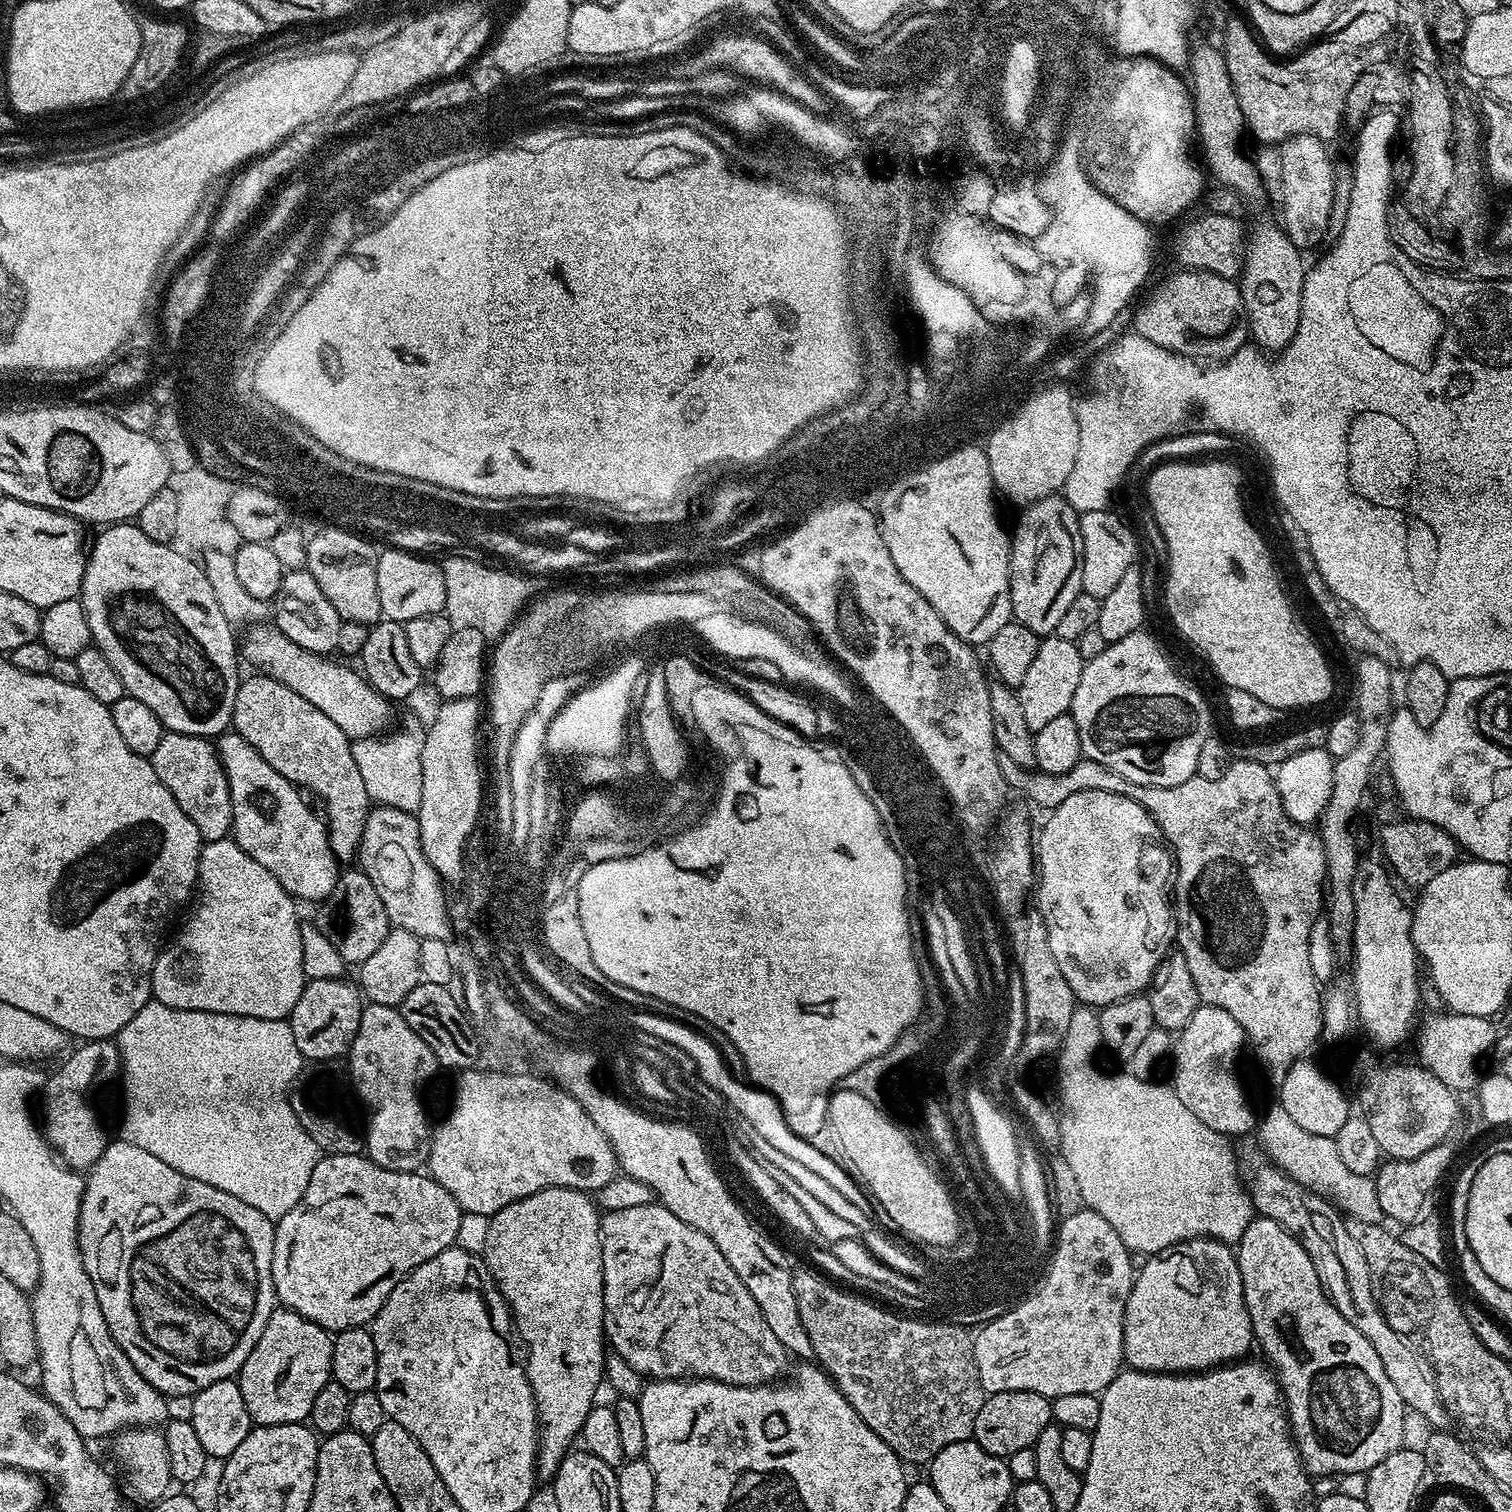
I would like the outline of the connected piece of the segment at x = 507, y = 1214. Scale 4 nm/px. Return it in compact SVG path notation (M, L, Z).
M547 1188L547 1189L546 1189L546 1190L542 1190L542 1191L541 1191L541 1192L535 1192L535 1193L534 1193L534 1194L530 1194L530 1195L529 1195L529 1196L527 1196L527 1197L526 1197L526 1198L522 1198L522 1199L521 1199L521 1200L519 1200L519 1201L518 1201L518 1202L514 1202L514 1203L513 1203L513 1204L511 1204L511 1205L510 1205L510 1206L506 1206L506 1207L505 1207L505 1208L503 1208L503 1209L502 1209L502 1210L498 1210L498 1211L497 1211L497 1212L495 1212L495 1214L493 1214L493 1216L492 1216L492 1217L491 1217L491 1218L490 1218L490 1219L489 1219L489 1229L488 1229L488 1231L487 1231L487 1233L486 1233L486 1244L485 1244L485 1248L484 1248L484 1251L483 1251L483 1253L482 1253L482 1255L483 1255L483 1257L484 1257L484 1261L485 1261L485 1262L486 1262L486 1266L487 1266L487 1267L488 1267L488 1269L489 1269L489 1270L490 1270L490 1274L491 1274L491 1275L492 1275L492 1276L493 1276L493 1278L494 1278L494 1279L496 1279L496 1284L497 1284L497 1285L498 1285L498 1287L499 1287L499 1288L500 1288L500 1293L501 1293L501 1294L502 1294L502 1295L504 1295L504 1300L505 1300L505 1301L506 1301L506 1303L508 1303L508 1309L509 1309L509 1310L511 1310L511 1312L512 1312L512 1318L513 1318L513 1321L514 1321L514 1328L515 1328L515 1331L516 1331L516 1332L517 1332L517 1333L518 1333L518 1336L519 1336L519 1339L520 1339L520 1340L521 1340L521 1341L522 1341L522 1344L523 1344L523 1340L522 1340L522 1339L524 1339L524 1344L525 1344L525 1346L526 1346L526 1347L528 1347L528 1356L527 1356L527 1352L526 1352L526 1367L527 1367L527 1370L528 1370L528 1381L529 1381L529 1382L530 1382L530 1386L531 1386L531 1387L532 1387L532 1393L533 1393L533 1394L534 1394L534 1402L535 1402L535 1403L536 1403L536 1414L537 1414L537 1416L539 1416L539 1417L540 1417L540 1443L539 1443L539 1445L538 1445L538 1447L537 1447L537 1449L536 1449L536 1471L537 1471L537 1473L538 1473L538 1476L539 1476L539 1479L540 1479L540 1480L541 1480L541 1481L544 1481L544 1482L548 1482L548 1481L551 1481L551 1479L552 1479L552 1477L553 1477L553 1476L555 1476L555 1474L556 1474L556 1471L557 1471L557 1470L558 1470L558 1466L559 1466L559 1465L560 1465L560 1463L562 1463L562 1461L563 1461L563 1460L564 1460L564 1457L565 1457L565 1455L566 1455L566 1453L567 1453L567 1452L568 1452L568 1451L569 1451L569 1449L571 1449L571 1448L572 1448L572 1447L573 1447L573 1444L574 1444L574 1441L575 1441L575 1440L576 1440L576 1439L577 1439L577 1437L579 1437L579 1434L580 1434L580 1431L581 1431L581 1430L582 1430L582 1422L586 1422L586 1414L590 1414L590 1410L591 1410L591 1409L592 1409L592 1407L593 1407L593 1406L594 1406L594 1405L595 1405L595 1404L596 1404L596 1403L597 1403L597 1400L596 1400L596 1391L598 1391L598 1390L599 1390L599 1388L600 1388L600 1380L601 1380L601 1384L602 1384L602 1381L603 1381L603 1380L604 1380L604 1379L605 1379L605 1374L604 1374L604 1362L605 1362L605 1359L606 1359L606 1337L605 1337L605 1335L604 1335L604 1275L603 1275L603 1274L602 1274L602 1246L601 1246L601 1245L600 1245L600 1217L601 1217L601 1213L600 1213L600 1212L599 1212L599 1211L598 1211L598 1208L597 1208L597 1205L596 1205L596 1204L595 1204L595 1203L594 1203L594 1200L593 1200L593 1197L592 1197L592 1196L591 1196L591 1195L589 1195L589 1193L587 1193L587 1192L579 1192L579 1191L578 1191L578 1190L574 1190L574 1189L573 1189L573 1188Z

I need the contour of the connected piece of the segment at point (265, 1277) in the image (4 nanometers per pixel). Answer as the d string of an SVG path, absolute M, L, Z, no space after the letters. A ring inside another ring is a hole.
M116 1138L102 1150L102 1158L98 1158L98 1162L87 1169L76 1237L80 1243L86 1274L90 1274L90 1282L94 1282L94 1294L98 1294L98 1306L102 1306L102 1318L106 1318L106 1326L114 1342L118 1342L126 1358L134 1362L134 1370L138 1370L138 1374L142 1374L142 1378L146 1378L146 1382L150 1382L154 1390L158 1390L166 1398L191 1398L214 1382L233 1379L239 1373L242 1362L250 1358L250 1350L258 1346L258 1338L262 1338L262 1330L266 1330L266 1322L277 1303L276 1291L272 1285L275 1233L275 1223L266 1218L262 1210L254 1210L254 1206L246 1206L246 1202L234 1198L234 1194L226 1194L226 1190L206 1186L206 1182L198 1182L198 1178L186 1178L186 1174L178 1174L174 1166L166 1166L166 1162L154 1158L154 1154L146 1154L146 1150L139 1146Z

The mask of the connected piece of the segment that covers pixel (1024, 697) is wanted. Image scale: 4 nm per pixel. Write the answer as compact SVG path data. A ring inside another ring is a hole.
M1055 634L1041 639L1038 654L1034 654L1030 671L1026 673L1026 678L1022 678L1018 689L1023 715L1031 732L1035 734L1052 719L1069 715L1074 702L1074 690L1078 690L1078 678L1082 678L1085 663L1082 654L1078 654L1075 641L1067 641Z

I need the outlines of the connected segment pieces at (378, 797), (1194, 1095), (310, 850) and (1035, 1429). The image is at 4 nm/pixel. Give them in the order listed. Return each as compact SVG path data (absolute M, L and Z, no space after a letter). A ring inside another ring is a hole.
M414 720L408 721L401 732L380 734L353 741L352 750L371 801L383 807L417 813L422 800L422 762L425 729Z
M1201 1004L1198 1010L1194 1010L1194 1018L1180 1029L1170 1053L1171 1088L1198 1122L1210 1126L1210 1130L1225 1138L1244 1136L1258 1124L1258 1112L1256 1116L1248 1101L1248 1092L1236 1073L1236 1063L1243 1048L1246 1048L1246 1037L1233 1016L1218 1006Z
M236 731L223 733L215 745L230 786L231 839L246 850L258 866L266 866L297 901L324 900L331 892L333 895L342 868L331 852L325 821L312 813L311 806L300 797L301 789L278 774Z
M1026 1390L994 1392L985 1399L982 1410L978 1410L978 1418L974 1418L972 1439L982 1446L982 1450L1007 1458L1010 1454L1018 1454L1018 1450L1032 1447L1038 1434L1042 1434L1050 1423L1053 1423L1053 1418L1049 1397Z

